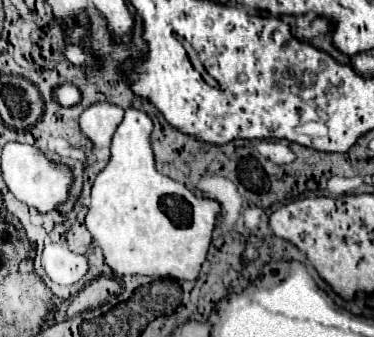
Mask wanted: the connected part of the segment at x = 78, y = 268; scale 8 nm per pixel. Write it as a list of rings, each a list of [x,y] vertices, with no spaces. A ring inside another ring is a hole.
[[[47,243],[41,255],[45,273],[51,281],[61,285],[77,283],[89,269],[89,261],[83,255],[77,255],[67,249],[67,245]]]

